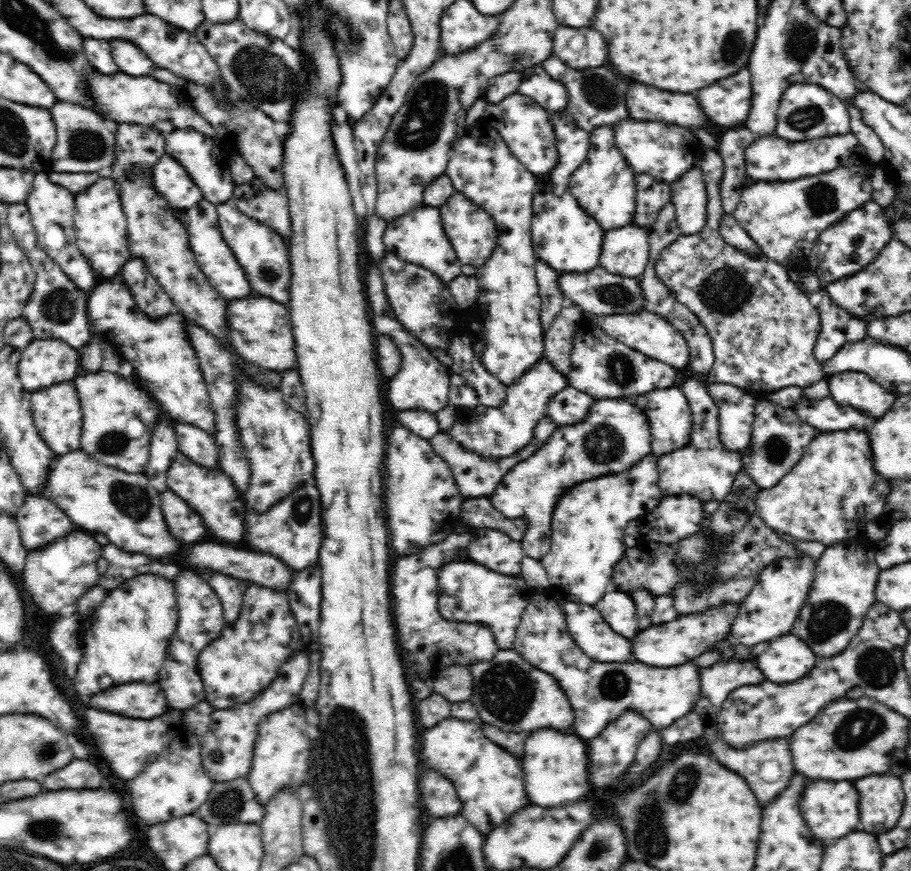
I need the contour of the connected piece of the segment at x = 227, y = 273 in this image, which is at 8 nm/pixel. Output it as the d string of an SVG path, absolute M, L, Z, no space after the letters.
M203 198L195 207L189 208L180 220L186 225L196 264L206 275L212 288L217 290L221 297L226 296L228 300L254 295L253 290L248 288L248 280L244 276L244 269L240 268L234 253L230 251L230 247L228 247L220 232L216 205Z

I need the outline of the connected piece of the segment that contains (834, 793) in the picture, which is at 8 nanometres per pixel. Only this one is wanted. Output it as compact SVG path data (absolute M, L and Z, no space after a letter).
M810 782L800 798L800 810L809 830L817 839L836 840L856 830L858 826L858 792L850 782Z

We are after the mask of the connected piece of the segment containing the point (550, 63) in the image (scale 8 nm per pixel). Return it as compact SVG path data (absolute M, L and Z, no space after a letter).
M553 53L540 65L554 81L558 80L566 85L571 103L564 111L569 112L586 132L591 132L598 127L612 127L619 120L629 118L626 104L624 104L626 82L612 70L608 70L608 68L576 70L570 68Z

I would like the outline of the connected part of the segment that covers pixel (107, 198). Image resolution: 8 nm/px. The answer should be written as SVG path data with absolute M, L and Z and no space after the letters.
M107 174L75 198L77 247L100 280L118 279L120 269L130 260L130 252L128 252L127 220L120 204L116 180Z

